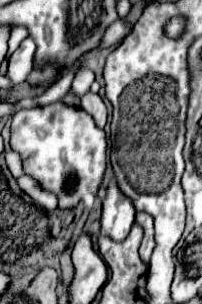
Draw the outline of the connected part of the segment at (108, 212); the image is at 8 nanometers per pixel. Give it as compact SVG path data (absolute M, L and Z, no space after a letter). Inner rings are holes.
M114 179L106 188L103 200L103 218L101 218L101 234L109 236L115 242L123 242L135 222L135 210L131 202L123 196Z

